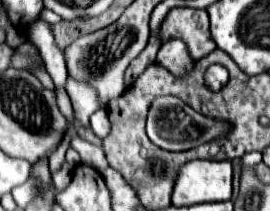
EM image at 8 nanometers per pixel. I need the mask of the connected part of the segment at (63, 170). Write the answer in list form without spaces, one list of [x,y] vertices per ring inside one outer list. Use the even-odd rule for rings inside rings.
[[[67,162],[61,164],[61,168],[57,172],[53,172],[53,186],[55,190],[61,192],[61,188],[65,188],[65,184],[69,184],[71,180],[71,166]]]

